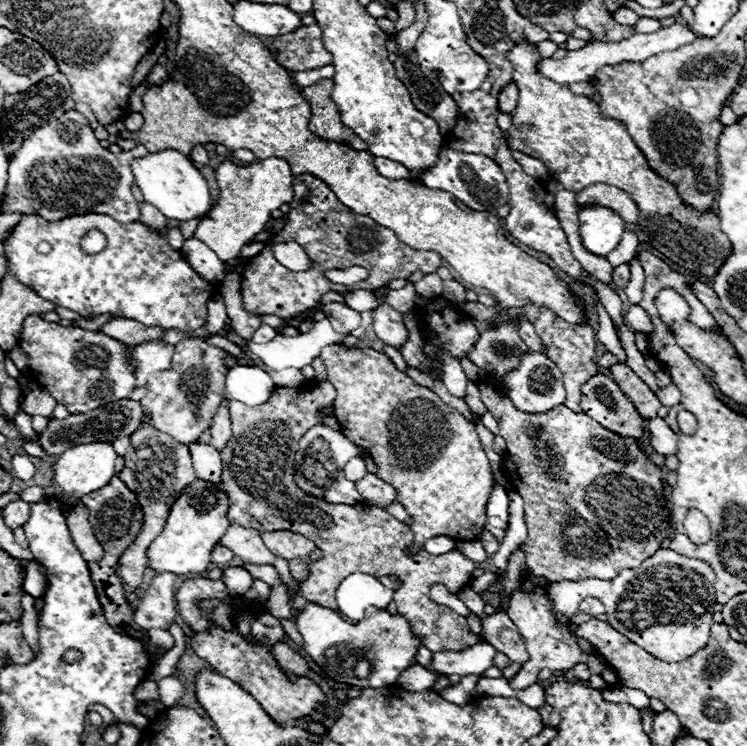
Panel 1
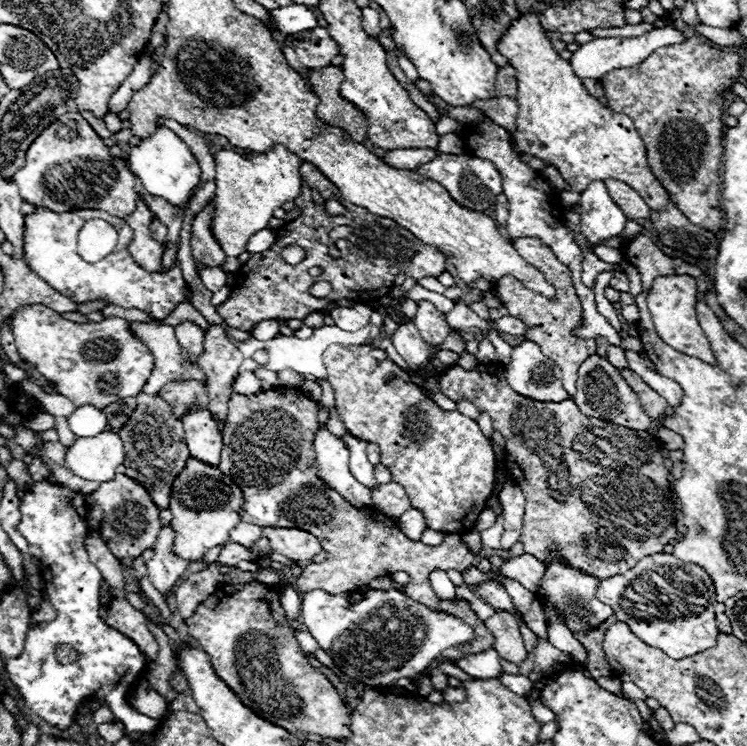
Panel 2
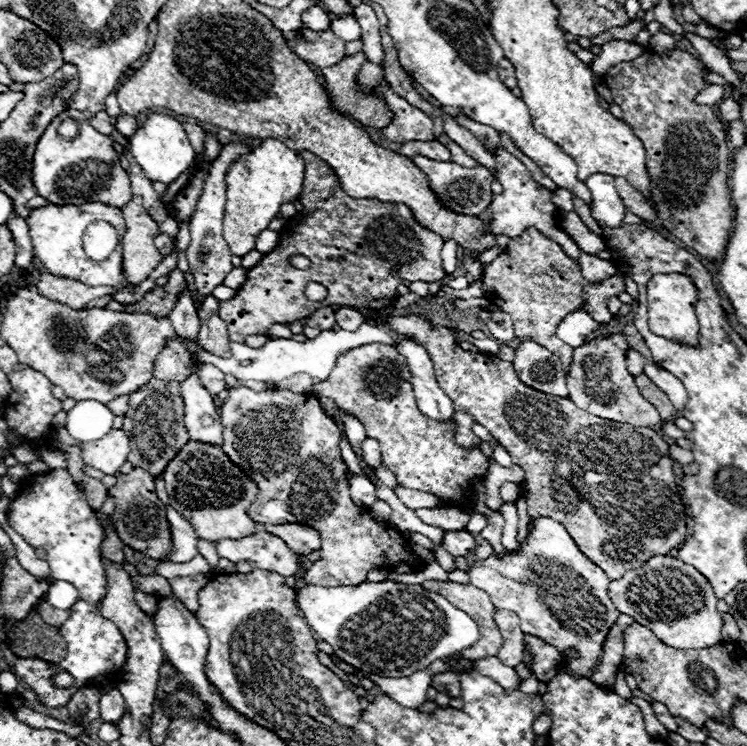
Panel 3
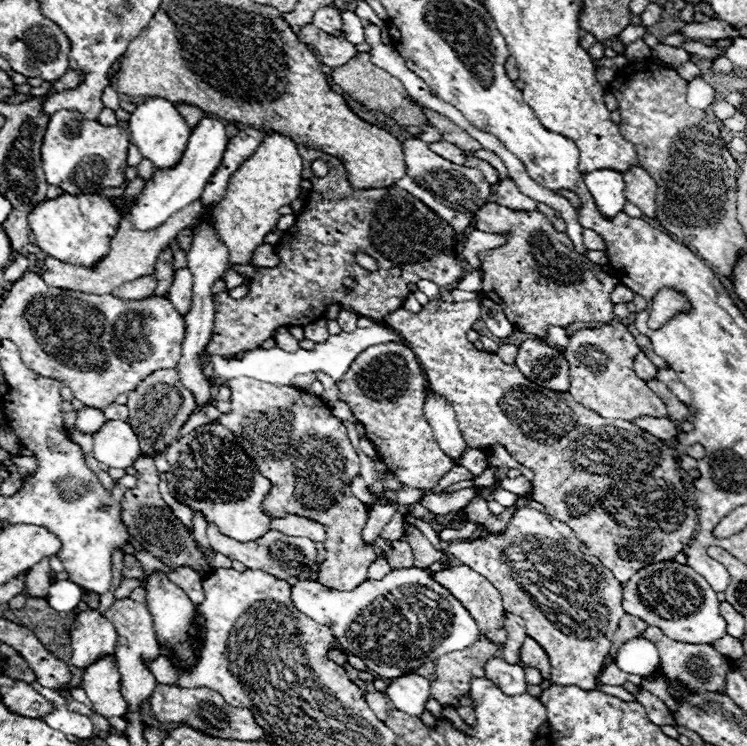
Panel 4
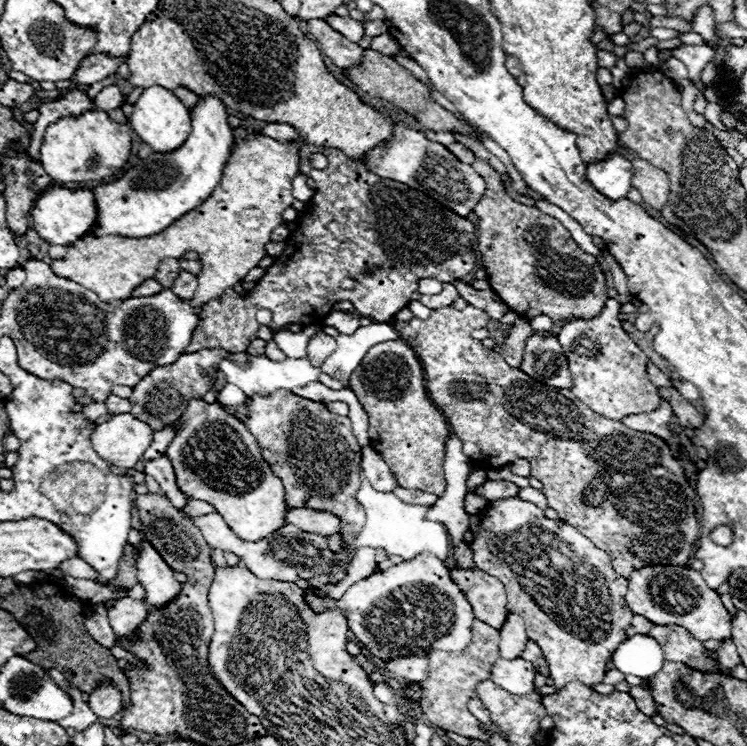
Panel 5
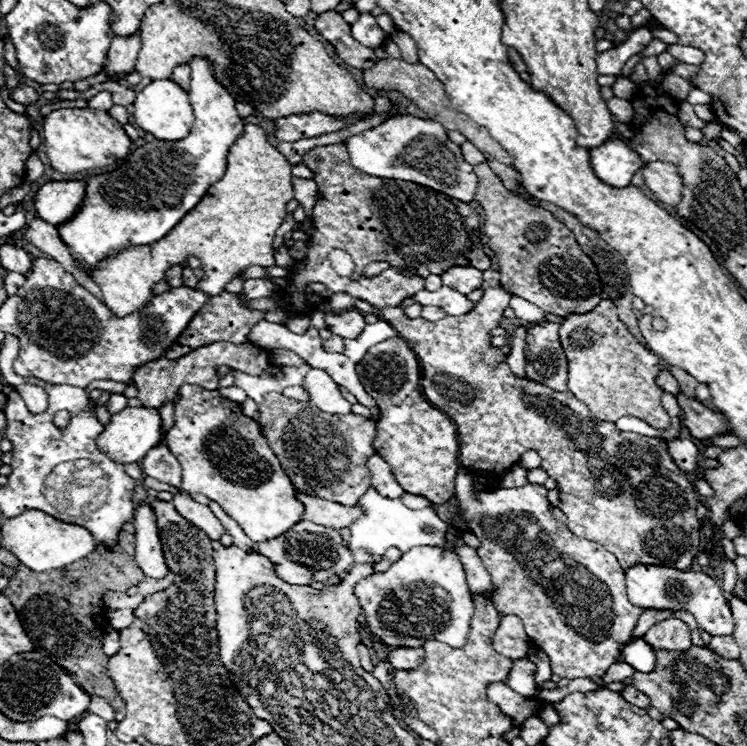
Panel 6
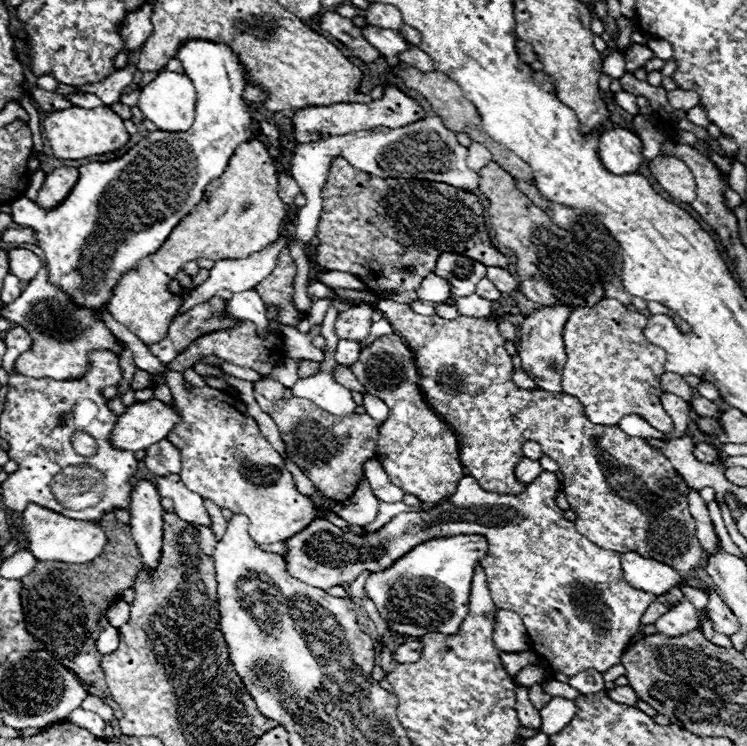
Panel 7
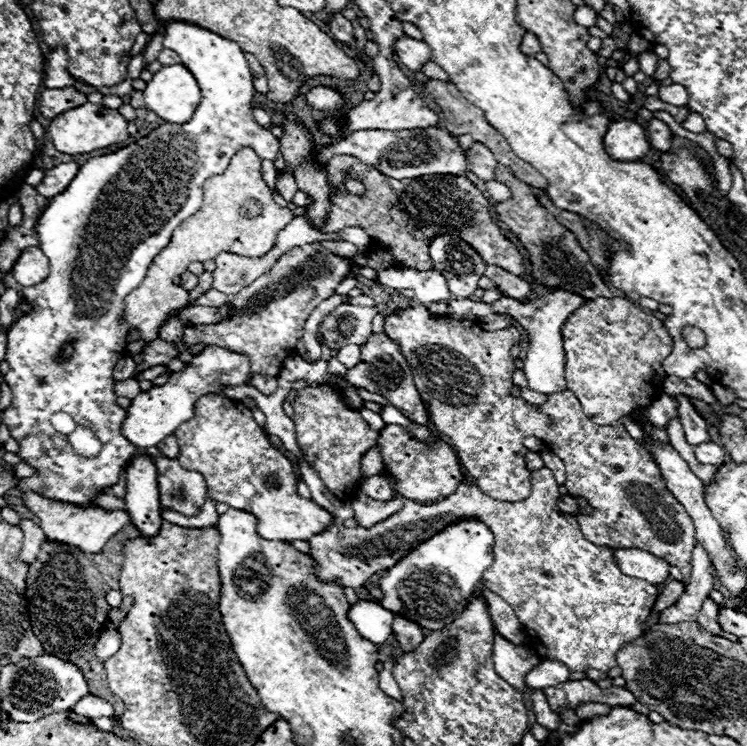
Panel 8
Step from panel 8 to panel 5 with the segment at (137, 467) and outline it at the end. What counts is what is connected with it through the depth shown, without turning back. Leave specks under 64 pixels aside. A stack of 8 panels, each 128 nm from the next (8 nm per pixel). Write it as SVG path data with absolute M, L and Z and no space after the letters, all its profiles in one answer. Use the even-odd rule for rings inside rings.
M142 540L142 548L136 558L138 580L146 590L146 604L162 608L180 594L180 582L174 580L174 570L162 560L162 556Z

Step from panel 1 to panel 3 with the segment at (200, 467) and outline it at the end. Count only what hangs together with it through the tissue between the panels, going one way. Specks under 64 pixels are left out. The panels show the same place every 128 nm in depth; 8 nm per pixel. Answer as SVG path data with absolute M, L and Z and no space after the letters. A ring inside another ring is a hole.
M196 374L180 384L180 396L184 396L184 426L188 428L190 440L222 446L222 424L214 398Z

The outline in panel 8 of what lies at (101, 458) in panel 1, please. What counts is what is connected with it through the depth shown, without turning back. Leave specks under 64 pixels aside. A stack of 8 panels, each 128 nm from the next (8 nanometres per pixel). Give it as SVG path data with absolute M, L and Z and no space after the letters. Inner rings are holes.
M206 346L182 372L174 372L164 386L152 386L148 392L140 392L130 408L128 416L122 424L122 434L124 438L134 444L136 448L150 448L162 442L166 436L174 434L174 430L182 424L188 422L194 416L194 404L200 396L220 392L222 384L250 384L252 372L250 372L250 362L248 356L228 352L224 348L216 346Z

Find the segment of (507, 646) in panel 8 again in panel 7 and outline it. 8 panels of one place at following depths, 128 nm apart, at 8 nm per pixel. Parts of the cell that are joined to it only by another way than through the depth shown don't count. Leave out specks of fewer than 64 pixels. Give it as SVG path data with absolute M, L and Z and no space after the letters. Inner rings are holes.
M518 652L518 654L500 654L504 668L508 674L514 678L524 666L528 664L538 664L538 656L534 652ZM516 688L516 712L518 712L518 720L522 722L524 728L542 730L540 712L528 700L528 688Z

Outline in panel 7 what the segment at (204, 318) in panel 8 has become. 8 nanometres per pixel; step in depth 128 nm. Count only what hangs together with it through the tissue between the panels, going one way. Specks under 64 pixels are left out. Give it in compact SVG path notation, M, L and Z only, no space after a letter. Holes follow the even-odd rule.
M250 288L248 292L232 294L232 298L228 300L226 312L228 316L238 318L238 320L252 320L256 324L258 336L266 334L266 328L268 328L266 314L262 312L262 300L254 288Z

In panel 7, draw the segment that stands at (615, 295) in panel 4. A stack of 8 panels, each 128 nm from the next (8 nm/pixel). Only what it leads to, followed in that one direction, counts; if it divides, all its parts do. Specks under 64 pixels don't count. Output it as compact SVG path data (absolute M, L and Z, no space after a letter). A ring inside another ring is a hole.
M604 298L590 308L574 308L570 318L566 320L564 348L566 348L568 360L566 360L566 368L562 374L562 390L576 396L582 402L588 420L592 420L594 424L616 426L622 416L638 414L652 428L656 428L660 432L670 432L674 428L672 418L664 412L662 402L660 402L660 396L664 394L664 390L660 386L660 376L664 374L666 354L662 348L652 346L644 338L646 322L648 322L646 316L628 310L626 306L622 306L620 302L616 302L612 298Z

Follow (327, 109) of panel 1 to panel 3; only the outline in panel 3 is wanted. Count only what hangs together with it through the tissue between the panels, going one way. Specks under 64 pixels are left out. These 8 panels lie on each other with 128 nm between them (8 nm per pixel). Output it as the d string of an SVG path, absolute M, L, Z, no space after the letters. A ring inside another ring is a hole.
M364 52L344 58L336 68L324 68L324 88L330 96L332 108L344 116L352 116L362 126L384 128L392 122L392 112L380 98L366 96L356 88L356 72L364 64Z

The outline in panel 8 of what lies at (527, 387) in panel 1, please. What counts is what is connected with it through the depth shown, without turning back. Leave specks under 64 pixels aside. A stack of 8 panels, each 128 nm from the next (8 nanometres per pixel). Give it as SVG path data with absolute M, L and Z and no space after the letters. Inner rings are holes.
M556 290L552 294L546 294L544 298L538 298L536 302L530 304L520 304L514 298L500 298L491 304L472 301L468 298L463 300L452 300L450 308L456 314L448 314L452 318L460 320L472 320L478 322L482 316L492 313L510 314L524 330L528 338L528 350L524 358L524 374L528 378L528 386L536 392L542 394L554 394L554 392L564 392L566 390L566 378L564 378L564 346L562 346L562 334L560 328L566 322L566 318L578 310L584 304L584 298L578 294L570 294L564 290Z

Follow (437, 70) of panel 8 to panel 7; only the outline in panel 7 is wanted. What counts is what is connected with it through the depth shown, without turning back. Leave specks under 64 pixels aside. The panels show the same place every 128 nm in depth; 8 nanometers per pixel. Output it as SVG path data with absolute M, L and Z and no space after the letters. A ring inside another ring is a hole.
M410 48L408 52L402 52L400 56L398 56L402 62L406 62L406 64L412 64L414 68L418 68L418 70L422 70L422 72L434 72L434 66L432 66L432 62L430 62L430 58L422 52L422 50L418 50L418 48Z

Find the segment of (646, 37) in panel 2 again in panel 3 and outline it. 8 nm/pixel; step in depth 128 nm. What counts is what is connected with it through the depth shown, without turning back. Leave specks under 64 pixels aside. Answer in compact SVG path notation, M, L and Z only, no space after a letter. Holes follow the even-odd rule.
M612 40L600 46L600 54L594 54L594 60L590 64L590 70L594 76L604 76L610 68L614 68L620 62L630 62L638 56L642 56L646 52L646 48L642 48L636 42L624 42L624 40Z

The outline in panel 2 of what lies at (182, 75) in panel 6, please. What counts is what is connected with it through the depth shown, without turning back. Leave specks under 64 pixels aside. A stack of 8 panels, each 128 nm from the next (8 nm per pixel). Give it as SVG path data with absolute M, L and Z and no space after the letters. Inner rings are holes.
M159 118L157 122L160 125L168 127L170 130L174 130L190 148L190 152L194 154L194 158L198 160L200 168L202 168L202 180L210 180L214 178L214 158L204 142L204 138L184 126L180 126L177 122L172 122L172 120L167 120L166 118Z

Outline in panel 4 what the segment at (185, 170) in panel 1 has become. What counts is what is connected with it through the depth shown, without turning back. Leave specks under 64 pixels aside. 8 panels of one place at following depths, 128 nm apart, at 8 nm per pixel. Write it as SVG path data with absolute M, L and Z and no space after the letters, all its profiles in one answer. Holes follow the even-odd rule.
M150 98L150 100L138 104L134 114L128 120L128 128L130 128L132 144L138 146L142 158L148 158L152 162L152 166L160 168L160 170L174 168L180 162L180 158L186 150L188 138L190 138L190 128L186 124L186 120L178 114L174 104L170 104L168 100L162 100L162 98Z

